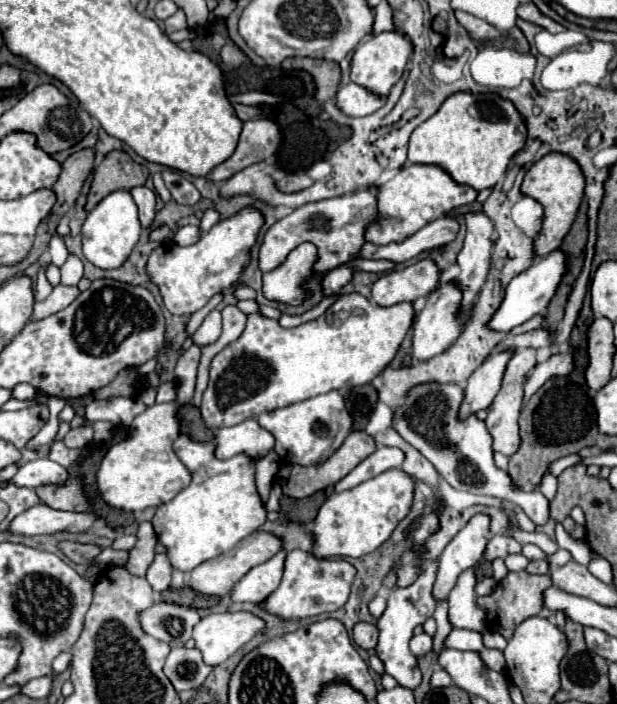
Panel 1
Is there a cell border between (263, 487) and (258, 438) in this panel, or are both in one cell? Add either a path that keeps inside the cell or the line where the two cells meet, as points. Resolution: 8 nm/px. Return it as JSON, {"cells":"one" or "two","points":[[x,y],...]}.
{"cells":"two","points":[[255,461],[262,460],[265,456],[267,456],[267,454],[271,450],[274,450]]}

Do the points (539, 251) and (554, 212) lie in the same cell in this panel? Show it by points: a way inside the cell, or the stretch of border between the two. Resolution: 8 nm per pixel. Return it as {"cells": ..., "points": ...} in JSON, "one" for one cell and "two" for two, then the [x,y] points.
{"cells":"one","points":[[545,245]]}

